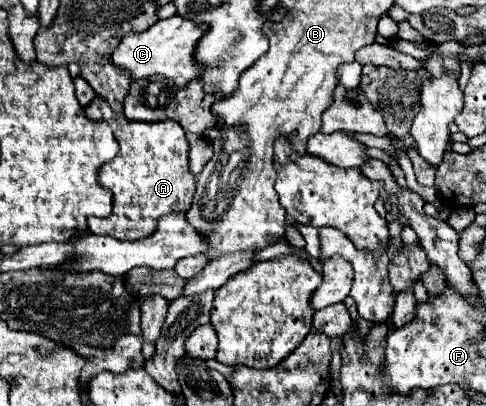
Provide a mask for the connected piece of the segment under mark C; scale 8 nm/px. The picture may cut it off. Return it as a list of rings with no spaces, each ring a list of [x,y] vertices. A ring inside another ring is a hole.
[[[172,16],[168,20],[158,20],[144,32],[128,32],[112,52],[112,62],[130,72],[132,80],[142,80],[154,74],[160,74],[172,80],[176,86],[184,86],[200,74],[198,66],[192,66],[192,50],[196,42],[204,34],[204,26],[196,22],[188,22],[180,16]]]

